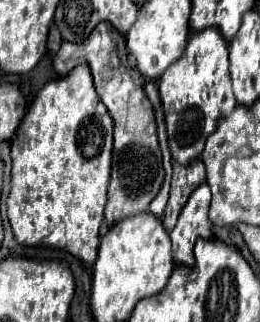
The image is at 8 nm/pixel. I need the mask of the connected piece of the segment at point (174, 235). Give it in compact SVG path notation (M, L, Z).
M203 182L199 188L195 188L183 206L179 220L175 228L171 230L171 242L173 242L173 258L177 264L193 266L193 246L197 238L211 238L211 222L207 218L211 192L209 186Z

